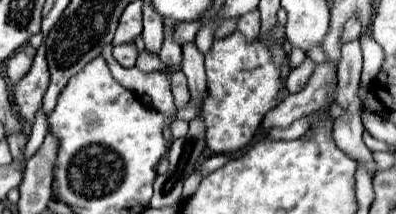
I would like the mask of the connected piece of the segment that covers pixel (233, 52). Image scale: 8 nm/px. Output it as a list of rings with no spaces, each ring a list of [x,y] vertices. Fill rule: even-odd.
[[[233,32],[229,38],[215,40],[213,48],[205,54],[209,96],[203,104],[203,120],[207,124],[207,148],[215,154],[233,154],[249,146],[263,116],[279,104],[279,92],[283,92],[281,66],[273,62],[269,46],[255,38],[247,42],[241,32]]]

